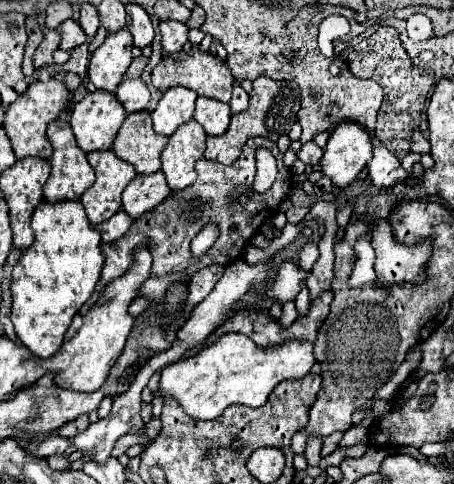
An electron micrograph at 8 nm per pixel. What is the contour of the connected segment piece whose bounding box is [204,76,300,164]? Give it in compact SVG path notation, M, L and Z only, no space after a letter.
M260 76L254 80L254 88L250 92L250 106L248 110L234 114L230 120L228 130L222 136L208 136L206 140L206 152L204 158L220 162L220 164L232 164L252 136L264 136L268 140L278 140L280 136L288 134L292 124L296 122L296 114L300 110L300 88L296 82L278 82L270 80L268 76Z

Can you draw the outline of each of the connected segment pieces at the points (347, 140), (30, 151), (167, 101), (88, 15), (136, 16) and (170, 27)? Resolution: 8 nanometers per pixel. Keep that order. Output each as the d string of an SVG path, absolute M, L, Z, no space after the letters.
M342 122L330 134L320 160L322 174L328 176L336 186L344 188L358 178L362 168L372 158L370 134L354 122Z
M50 78L48 82L32 82L24 94L18 96L16 102L12 102L6 108L4 116L4 130L12 142L16 158L26 158L26 156L38 156L48 160L52 156L52 146L46 138L46 126L58 118L58 114L64 110L70 94L62 82L56 78Z
M182 86L168 88L162 94L156 110L152 112L152 122L154 122L156 134L172 136L180 124L192 120L196 98L198 98L198 94L194 90L188 90Z
M82 4L78 24L80 24L82 30L88 34L88 40L94 38L96 30L98 30L98 26L100 26L100 18L98 18L98 10L96 10L96 6L92 6L92 4Z
M126 4L126 14L128 14L128 30L134 36L134 44L138 48L148 46L154 40L154 28L148 12L140 4Z
M166 20L160 22L160 32L162 32L162 48L164 52L180 52L182 46L188 42L188 26L176 20Z

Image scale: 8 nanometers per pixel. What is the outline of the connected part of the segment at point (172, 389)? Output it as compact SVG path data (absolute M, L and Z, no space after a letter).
M226 334L210 348L200 350L190 358L182 358L162 370L160 388L154 398L174 398L188 416L196 420L216 420L230 404L260 408L268 402L274 386L288 378L302 378L316 362L310 342L290 340L276 348L258 348L244 334Z

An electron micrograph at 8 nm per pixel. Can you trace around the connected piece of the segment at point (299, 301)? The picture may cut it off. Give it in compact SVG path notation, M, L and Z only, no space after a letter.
M302 286L300 294L296 296L296 310L298 310L298 314L300 314L300 316L306 314L306 312L308 312L308 306L310 306L310 292L308 292L306 286Z

